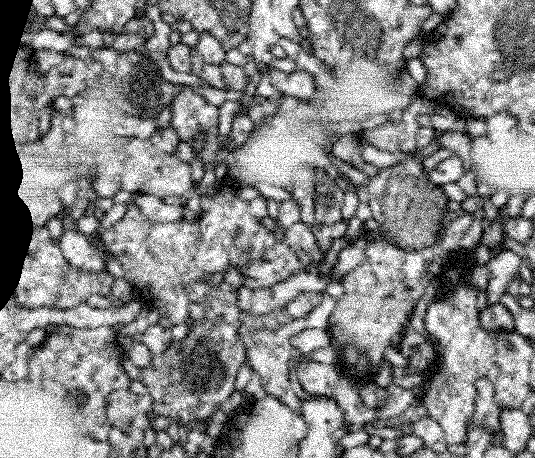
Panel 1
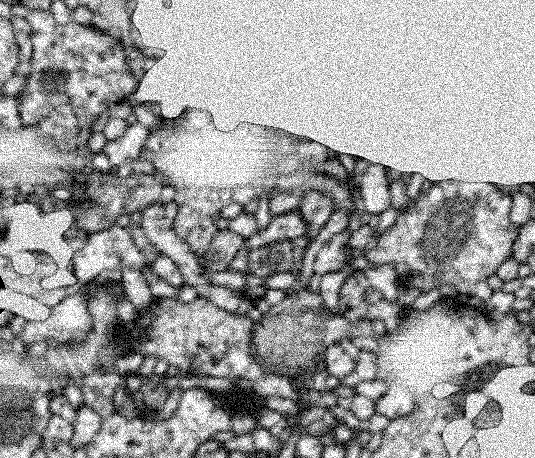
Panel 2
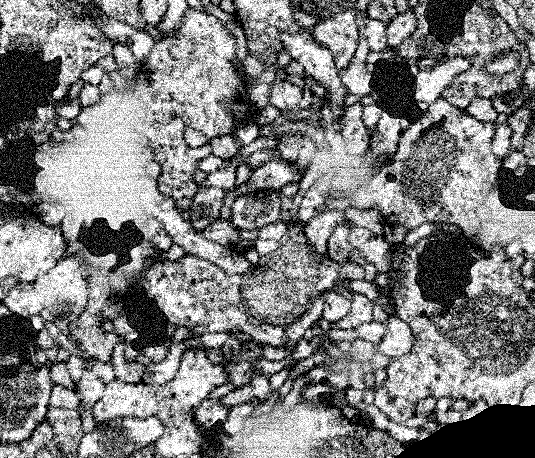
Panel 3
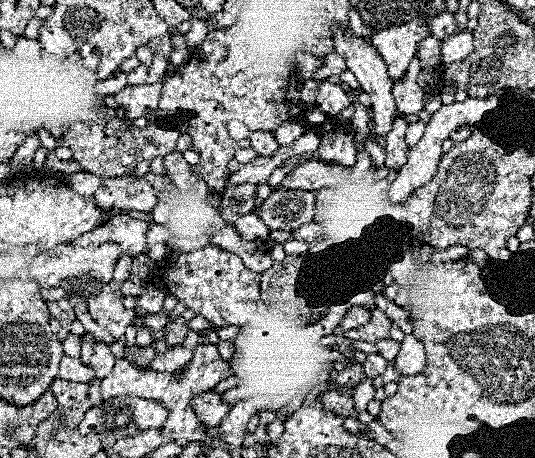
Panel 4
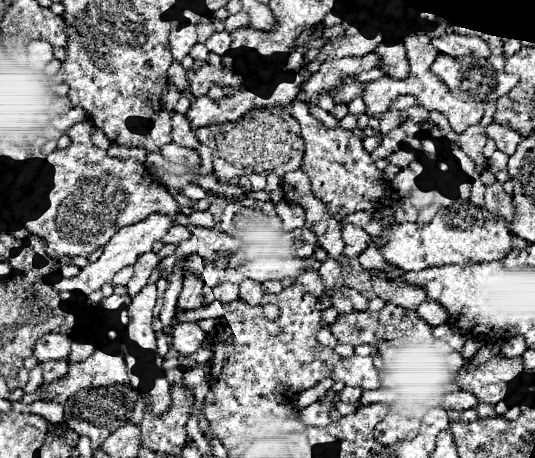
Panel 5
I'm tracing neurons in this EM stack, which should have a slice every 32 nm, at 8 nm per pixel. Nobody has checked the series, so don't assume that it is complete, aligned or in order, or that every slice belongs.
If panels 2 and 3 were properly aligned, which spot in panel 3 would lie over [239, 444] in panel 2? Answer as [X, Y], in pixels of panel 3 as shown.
[242, 396]

